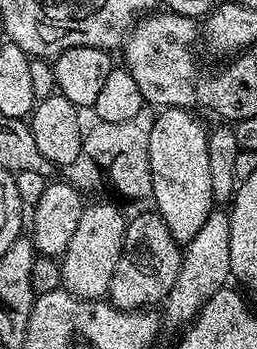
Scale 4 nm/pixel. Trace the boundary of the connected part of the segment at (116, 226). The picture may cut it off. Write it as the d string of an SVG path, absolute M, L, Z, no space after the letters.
M90 204L83 207L80 222L72 233L72 242L60 258L62 287L82 300L100 300L110 291L112 274L116 274L116 262L124 246L127 217L114 204Z

